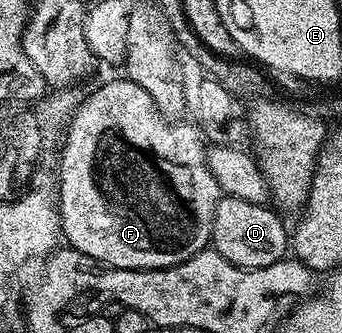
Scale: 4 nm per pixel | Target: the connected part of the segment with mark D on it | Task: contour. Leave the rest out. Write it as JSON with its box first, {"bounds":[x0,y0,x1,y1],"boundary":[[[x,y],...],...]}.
{"bounds":[210,195,289,268],"boundary":[[[220,195],[213,214],[210,247],[221,258],[242,268],[264,268],[284,259],[289,252],[289,228],[283,225],[280,213],[267,204],[254,204],[245,198]]]}

